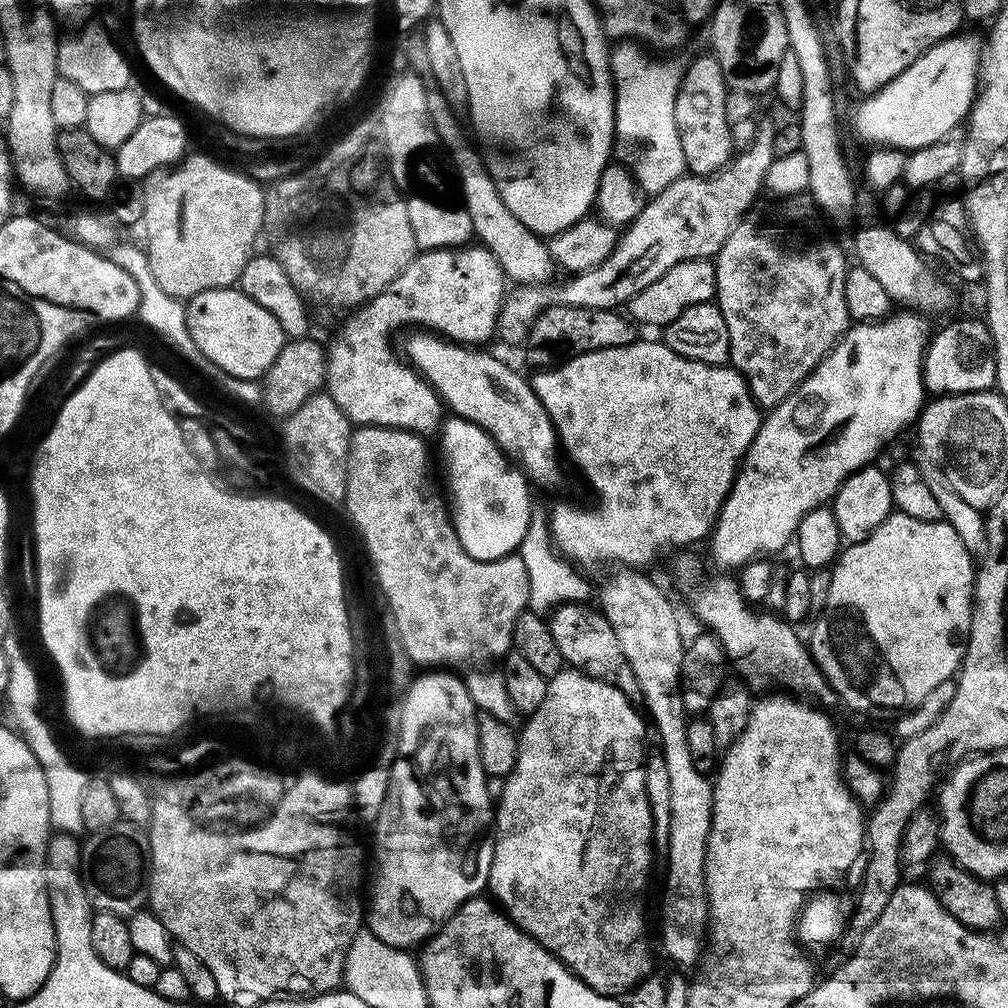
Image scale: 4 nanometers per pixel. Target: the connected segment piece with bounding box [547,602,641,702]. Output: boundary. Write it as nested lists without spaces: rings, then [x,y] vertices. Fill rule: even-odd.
[[[584,602],[559,604],[547,617],[550,634],[554,634],[558,650],[562,650],[565,665],[622,690],[622,694],[626,694],[633,702],[639,701],[641,694],[638,678],[634,676],[634,670],[630,670],[626,654],[622,654],[622,645],[618,642],[618,634],[614,634],[614,626],[610,626],[603,612],[588,606]]]

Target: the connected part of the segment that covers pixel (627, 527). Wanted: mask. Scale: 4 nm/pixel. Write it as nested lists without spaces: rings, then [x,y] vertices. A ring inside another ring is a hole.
[[[644,338],[637,339],[636,343],[630,346],[622,346],[621,348],[607,348],[606,350],[594,350],[593,352],[583,352],[581,356],[575,356],[574,359],[566,361],[565,364],[560,364],[557,368],[545,368],[543,370],[536,370],[531,373],[530,383],[534,394],[538,394],[538,402],[542,402],[542,406],[546,406],[546,414],[550,414],[550,418],[556,423],[556,433],[558,439],[562,445],[563,451],[573,460],[574,463],[580,467],[580,472],[586,479],[592,483],[592,488],[596,491],[596,496],[600,501],[597,504],[592,504],[587,508],[584,504],[571,504],[568,500],[560,500],[553,506],[552,510],[547,513],[549,534],[555,547],[555,550],[564,560],[571,562],[573,565],[579,566],[581,569],[592,568],[599,560],[609,560],[610,563],[616,564],[612,566],[623,566],[628,570],[640,570],[645,566],[643,564],[652,564],[659,558],[660,552],[664,552],[668,548],[668,544],[672,547],[672,550],[684,550],[689,546],[696,546],[700,539],[707,537],[711,533],[712,529],[716,526],[716,519],[720,516],[722,506],[726,502],[726,498],[730,494],[732,484],[736,480],[736,473],[740,471],[741,464],[744,463],[744,455],[748,452],[748,447],[754,442],[754,438],[758,434],[760,429],[760,422],[762,419],[762,409],[756,400],[750,394],[748,389],[748,383],[744,381],[744,375],[737,372],[735,368],[731,366],[721,366],[718,364],[703,364],[702,362],[694,362],[690,358],[682,358],[678,354],[674,354],[674,350],[670,350],[667,344],[663,342],[657,342],[655,344],[652,340],[644,340]]]

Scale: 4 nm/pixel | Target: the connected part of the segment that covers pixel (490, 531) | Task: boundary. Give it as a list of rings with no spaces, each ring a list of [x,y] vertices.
[[[448,418],[443,421],[440,436],[440,448],[444,451],[444,464],[448,467],[448,488],[452,491],[452,500],[450,496],[450,508],[452,524],[456,528],[458,534],[458,542],[462,546],[462,550],[466,550],[466,554],[470,554],[470,558],[478,558],[479,560],[497,560],[503,556],[511,556],[519,549],[520,543],[526,535],[528,523],[531,522],[534,505],[532,505],[532,496],[528,493],[530,481],[523,471],[512,460],[501,451],[499,445],[491,440],[485,432],[476,424],[471,424],[469,420],[461,420],[459,418]]]

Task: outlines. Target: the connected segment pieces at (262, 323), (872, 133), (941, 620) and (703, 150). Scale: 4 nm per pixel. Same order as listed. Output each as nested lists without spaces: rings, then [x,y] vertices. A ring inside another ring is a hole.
[[[236,286],[206,290],[202,294],[192,297],[187,301],[184,313],[190,338],[194,342],[194,346],[198,346],[200,353],[207,358],[208,363],[218,366],[229,376],[237,376],[239,379],[259,381],[264,372],[270,370],[274,358],[278,358],[278,350],[282,350],[282,346],[286,342],[282,326],[278,326],[278,318],[274,318],[274,314],[270,314],[270,310],[262,310],[262,306],[258,306],[258,302],[251,300]]]
[[[953,34],[947,40],[939,40],[930,50],[926,50],[923,56],[918,57],[898,78],[894,78],[884,88],[877,92],[865,95],[864,100],[856,108],[852,116],[852,128],[856,136],[868,146],[881,148],[899,148],[911,150],[936,144],[940,140],[947,140],[953,135],[956,127],[959,129],[965,123],[969,109],[976,101],[978,81],[980,78],[980,62],[982,59],[982,40],[976,36],[960,36]]]
[[[893,511],[891,516],[874,530],[862,542],[848,544],[836,557],[830,568],[830,590],[826,594],[826,606],[815,617],[816,625],[812,628],[812,640],[810,639],[810,651],[812,660],[820,668],[820,672],[828,681],[829,689],[833,693],[844,696],[844,700],[852,708],[860,712],[892,712],[891,714],[903,714],[910,708],[916,708],[934,690],[934,686],[942,686],[942,682],[953,679],[959,673],[960,666],[964,662],[964,651],[968,645],[970,634],[970,618],[972,617],[972,583],[976,577],[973,553],[968,552],[958,536],[954,526],[943,519],[919,520],[910,518],[905,512]]]
[[[711,54],[692,60],[683,69],[680,77],[680,89],[674,102],[674,122],[678,126],[678,138],[682,138],[682,154],[684,167],[691,175],[709,176],[720,168],[725,168],[734,155],[732,147],[732,125],[726,118],[726,94],[728,89],[724,84],[722,66],[718,66],[716,57]]]

